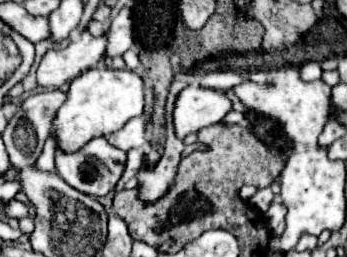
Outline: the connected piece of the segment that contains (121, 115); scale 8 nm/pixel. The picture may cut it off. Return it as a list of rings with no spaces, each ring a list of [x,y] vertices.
[[[88,69],[70,83],[68,99],[54,119],[58,147],[62,151],[78,151],[94,137],[110,135],[124,127],[130,119],[144,113],[145,82],[137,71],[123,69]]]

